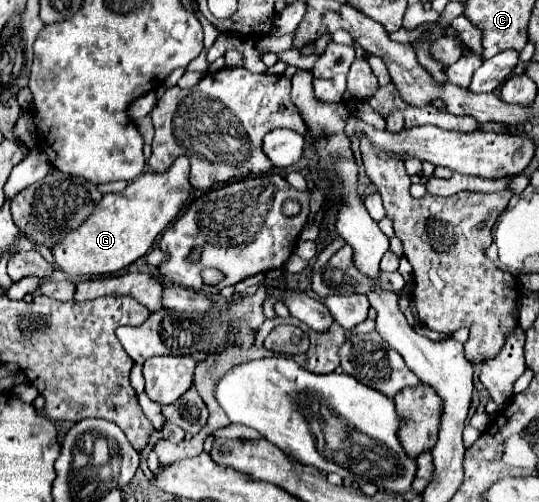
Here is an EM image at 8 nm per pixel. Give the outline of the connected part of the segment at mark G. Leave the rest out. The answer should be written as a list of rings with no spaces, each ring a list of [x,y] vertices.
[[[178,156],[174,164],[166,172],[144,172],[140,178],[132,180],[122,192],[118,194],[104,194],[98,202],[96,210],[88,216],[88,220],[74,232],[70,232],[62,242],[58,242],[52,248],[52,254],[56,258],[58,268],[62,268],[66,274],[80,276],[80,274],[114,274],[138,258],[146,256],[152,248],[154,240],[170,226],[172,220],[178,218],[178,214],[184,210],[184,206],[192,200],[192,184],[188,180],[190,176],[190,162],[184,156]]]

